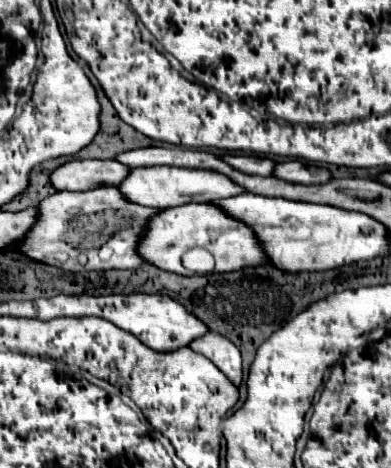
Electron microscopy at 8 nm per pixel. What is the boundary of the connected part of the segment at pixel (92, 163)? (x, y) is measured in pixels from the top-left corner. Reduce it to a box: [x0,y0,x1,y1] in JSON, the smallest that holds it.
[51,160,129,190]

